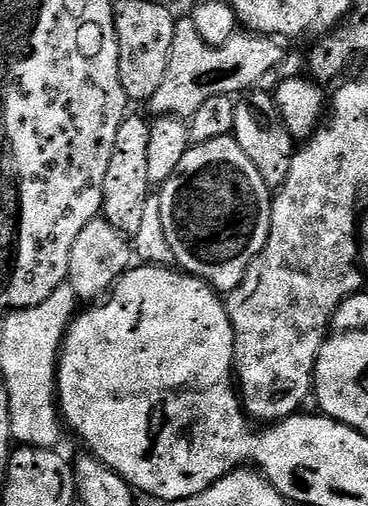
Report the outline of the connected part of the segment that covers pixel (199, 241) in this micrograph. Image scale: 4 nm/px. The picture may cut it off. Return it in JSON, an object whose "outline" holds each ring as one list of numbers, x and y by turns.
{"outline":[[219,138,189,148,178,163,178,168,174,168,174,176,159,187,158,197,162,204,162,225,166,227,166,240,176,257,175,265,183,273,201,278,217,292,238,289,250,264,264,251,270,236,274,194,262,176,258,176,258,168,250,164,246,152,238,148,235,138]]}

